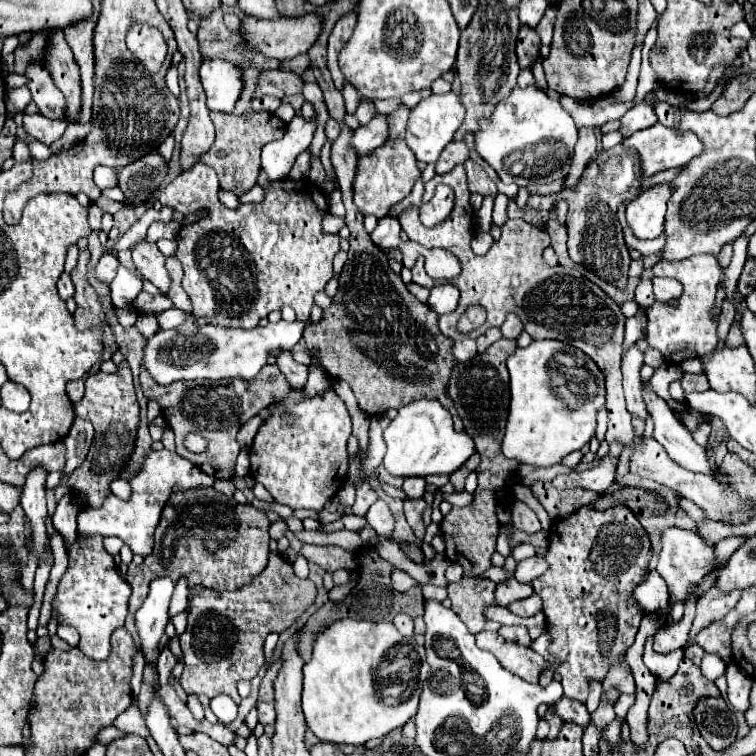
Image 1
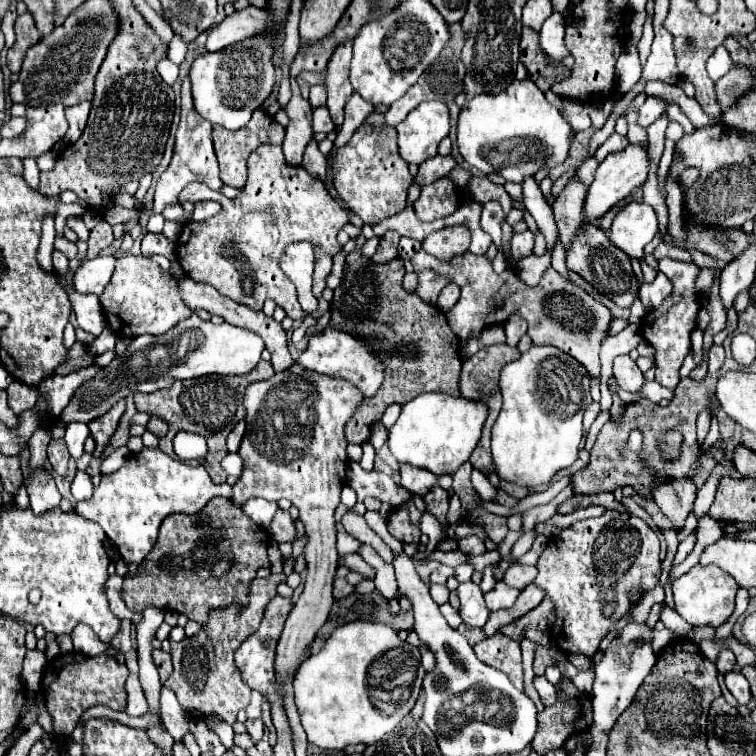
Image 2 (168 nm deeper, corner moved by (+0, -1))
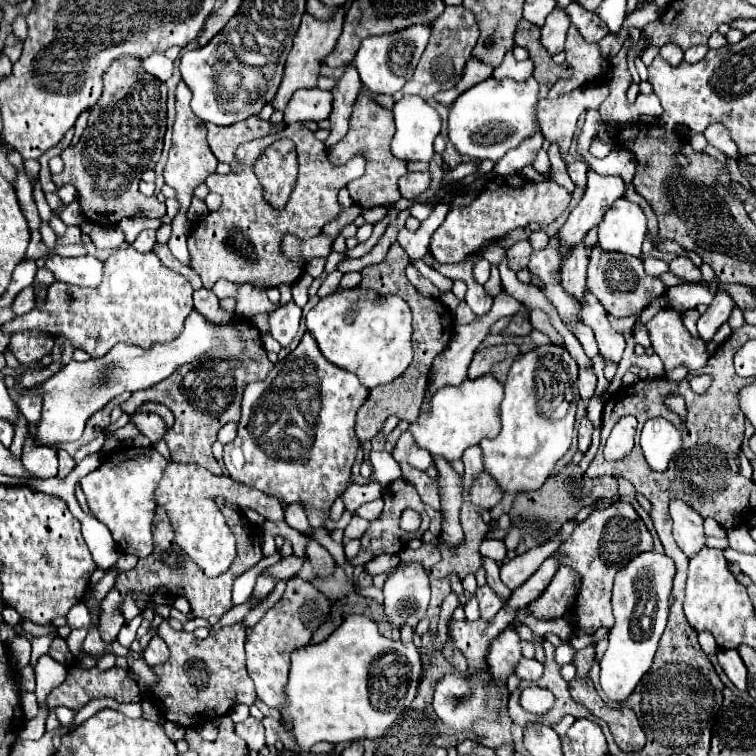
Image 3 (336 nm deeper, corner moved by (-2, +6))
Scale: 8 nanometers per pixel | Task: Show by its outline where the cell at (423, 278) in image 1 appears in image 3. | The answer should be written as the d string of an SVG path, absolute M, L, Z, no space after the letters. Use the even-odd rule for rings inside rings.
M539 309L531 311L531 323L533 323L533 327L535 327L535 329L539 329L541 333L549 335L549 339L553 339L555 343L561 343L561 345L563 345L563 337L561 337L553 327L551 327L549 317L547 317L543 311L539 311Z

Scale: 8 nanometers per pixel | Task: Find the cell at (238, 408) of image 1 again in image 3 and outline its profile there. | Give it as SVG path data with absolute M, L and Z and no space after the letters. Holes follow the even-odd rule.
M235 319L235 325L237 329L241 329L243 343L245 343L245 351L241 355L229 359L221 349L209 351L203 357L211 357L211 359L201 359L181 365L179 369L175 369L175 373L171 373L171 377L159 381L159 385L153 385L151 389L135 391L127 401L119 405L125 413L135 413L137 407L143 405L145 401L155 401L165 405L175 417L173 427L165 435L165 443L169 445L171 459L175 463L193 463L205 467L215 475L221 475L221 467L211 453L211 445L217 441L217 431L225 423L239 421L245 387L253 381L263 381L269 369L273 367L273 363L267 359L267 351L263 349L259 329L249 319L241 319L241 321Z

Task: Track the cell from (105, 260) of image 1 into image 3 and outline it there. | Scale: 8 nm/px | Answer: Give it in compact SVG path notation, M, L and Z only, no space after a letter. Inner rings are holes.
M53 255L45 261L45 267L55 275L57 281L79 285L79 287L95 287L103 275L103 263L93 257L59 257Z

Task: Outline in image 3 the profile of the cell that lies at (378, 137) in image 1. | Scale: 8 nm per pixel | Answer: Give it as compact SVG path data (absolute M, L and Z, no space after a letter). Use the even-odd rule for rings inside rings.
M463 5L445 7L443 15L433 23L431 41L427 43L427 49L425 49L413 77L405 83L403 93L417 93L425 101L431 101L435 93L451 89L463 75L465 61L471 57L471 51L473 51L477 39L479 39L479 27L477 27L475 15L469 9L465 9Z

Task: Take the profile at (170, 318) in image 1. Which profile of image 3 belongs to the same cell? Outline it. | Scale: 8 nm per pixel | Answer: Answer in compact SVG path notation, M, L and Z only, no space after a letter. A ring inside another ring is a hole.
M121 245L103 263L103 281L99 287L77 287L55 281L41 309L33 309L1 329L7 335L19 329L39 329L53 337L63 335L71 341L73 349L81 349L97 359L117 343L151 349L153 343L169 343L179 337L187 315L193 311L191 295L189 281L163 267L153 251L139 253L131 245Z

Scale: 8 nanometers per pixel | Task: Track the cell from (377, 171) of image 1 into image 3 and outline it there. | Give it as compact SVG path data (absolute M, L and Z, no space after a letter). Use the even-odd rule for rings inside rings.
M365 87L359 91L359 97L353 105L353 115L351 115L351 123L349 123L349 131L347 135L339 141L339 145L335 145L335 149L329 153L329 161L333 165L345 165L357 151L363 151L367 157L367 167L363 177L347 183L347 189L351 193L351 199L355 205L363 207L363 209L371 209L371 207L385 207L389 203L395 203L401 193L397 187L397 181L403 173L407 173L405 161L399 161L391 151L389 151L389 143L391 137L395 133L395 121L393 121L393 113L385 107L381 107L375 99L373 93L369 93Z

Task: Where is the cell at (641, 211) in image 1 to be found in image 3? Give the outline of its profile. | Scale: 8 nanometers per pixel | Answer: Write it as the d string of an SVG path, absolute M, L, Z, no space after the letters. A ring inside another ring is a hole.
M619 199L605 213L599 231L599 247L603 251L617 251L623 255L641 255L641 245L647 233L647 219L637 203Z

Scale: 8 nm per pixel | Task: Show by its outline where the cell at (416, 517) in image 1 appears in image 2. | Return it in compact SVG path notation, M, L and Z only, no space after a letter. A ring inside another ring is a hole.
M405 506L393 508L387 526L389 526L389 534L399 542L403 543L404 539L405 543L419 543L421 531L418 526L409 522L409 514Z

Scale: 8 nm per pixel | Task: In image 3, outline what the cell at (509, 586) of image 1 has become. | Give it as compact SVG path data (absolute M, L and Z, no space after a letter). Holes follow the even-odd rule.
M485 585L485 587L479 587L477 591L475 591L475 597L477 597L477 601L479 601L479 611L481 611L481 619L483 621L489 621L501 607L503 607L503 603L501 603L501 599Z

